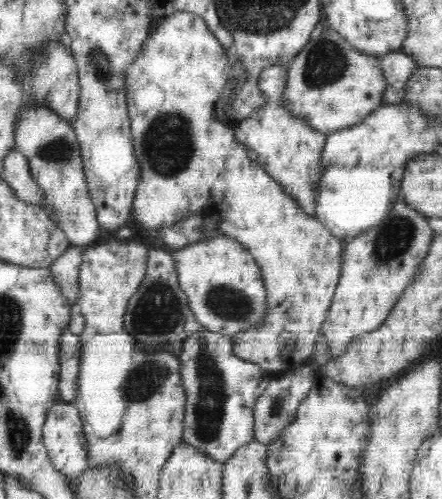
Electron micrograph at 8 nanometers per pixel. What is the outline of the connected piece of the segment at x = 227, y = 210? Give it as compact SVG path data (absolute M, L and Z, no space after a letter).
M235 141L232 144L230 153L226 158L226 163L224 170L220 173L219 178L213 186L212 193L212 202L214 204L209 207L209 213L213 215L214 218L218 219L218 228L222 235L235 238L244 248L248 249L248 252L255 258L258 267L262 272L262 279L264 279L264 285L266 285L266 316L262 320L262 324L258 326L252 326L250 330L244 330L234 336L230 336L232 339L232 353L240 359L256 363L262 367L262 370L268 371L271 374L283 374L291 371L294 366L301 366L308 357L313 353L313 346L316 344L317 336L319 335L320 329L324 324L325 318L327 317L328 310L332 304L334 298L336 287L338 286L339 278L343 266L343 247L344 244L332 235L332 231L328 230L324 226L323 222L320 222L315 216L310 216L302 209L300 205L296 203L288 194L284 193L284 188L275 178L272 178L268 174L267 170L264 170L256 161L250 160L247 156L247 147Z

